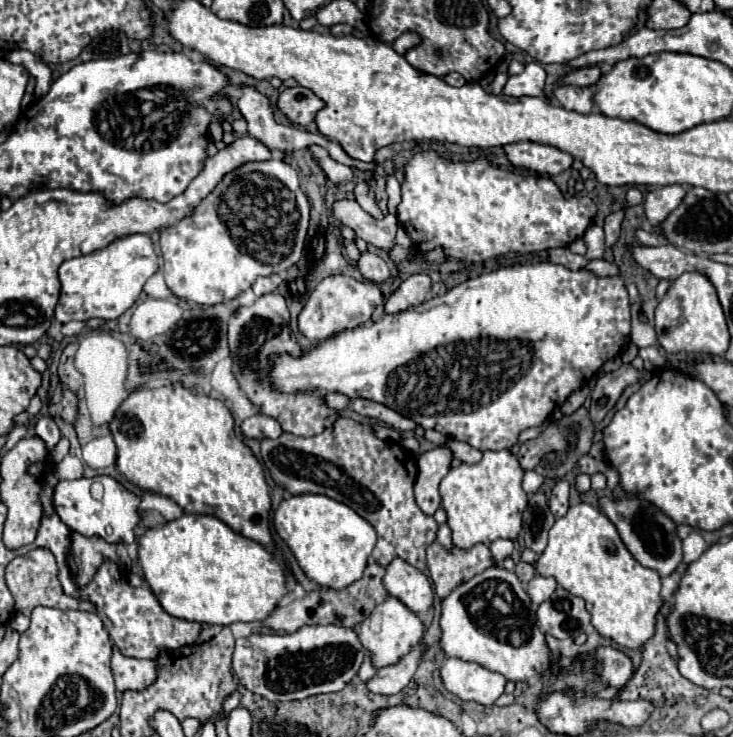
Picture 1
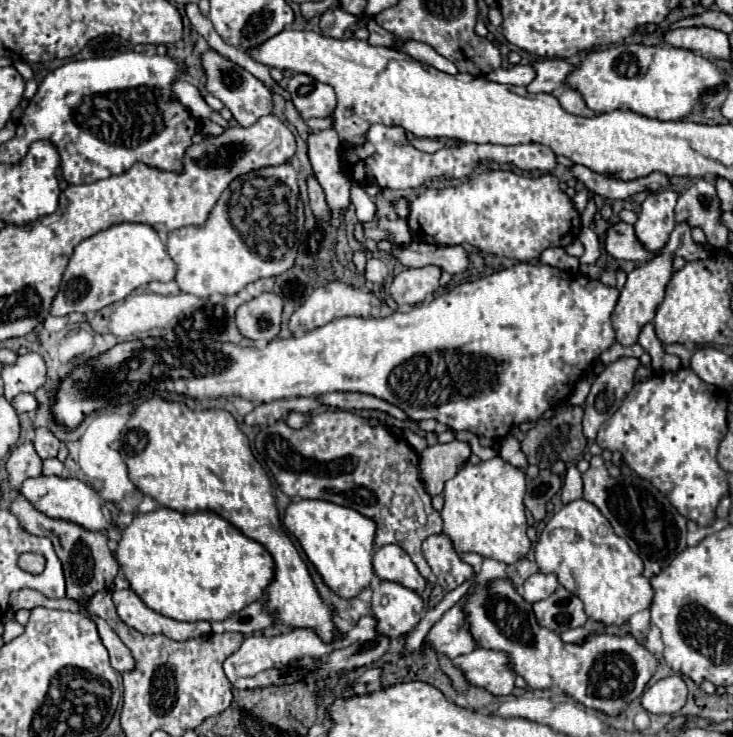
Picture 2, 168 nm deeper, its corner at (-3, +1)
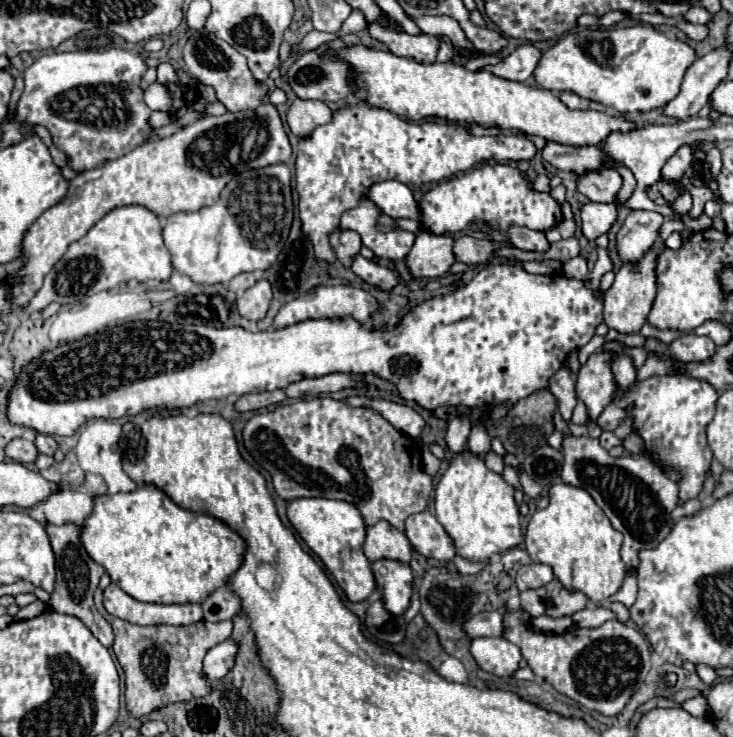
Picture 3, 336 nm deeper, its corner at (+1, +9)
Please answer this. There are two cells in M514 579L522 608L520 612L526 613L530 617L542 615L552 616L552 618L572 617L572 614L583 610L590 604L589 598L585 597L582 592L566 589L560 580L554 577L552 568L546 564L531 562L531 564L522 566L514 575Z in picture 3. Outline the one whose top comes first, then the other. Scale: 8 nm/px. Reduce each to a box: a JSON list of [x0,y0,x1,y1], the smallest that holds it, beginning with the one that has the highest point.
[[514,562,554,592],[517,577,589,618]]

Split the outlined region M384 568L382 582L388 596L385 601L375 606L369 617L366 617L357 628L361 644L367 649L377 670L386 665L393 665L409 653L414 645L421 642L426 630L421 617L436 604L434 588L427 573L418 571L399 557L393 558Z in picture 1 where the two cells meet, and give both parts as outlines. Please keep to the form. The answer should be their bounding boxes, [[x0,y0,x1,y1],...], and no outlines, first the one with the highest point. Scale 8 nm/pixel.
[[382,557,436,617],[357,595,426,670]]

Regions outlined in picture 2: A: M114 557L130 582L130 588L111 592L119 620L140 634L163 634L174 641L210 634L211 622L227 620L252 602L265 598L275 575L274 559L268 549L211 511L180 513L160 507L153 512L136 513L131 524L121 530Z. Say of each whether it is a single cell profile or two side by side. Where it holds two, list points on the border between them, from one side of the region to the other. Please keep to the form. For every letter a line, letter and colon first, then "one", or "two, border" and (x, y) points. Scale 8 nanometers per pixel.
A: two, border (130, 588), (152, 609), (172, 617), (180, 623), (198, 620), (210, 623)

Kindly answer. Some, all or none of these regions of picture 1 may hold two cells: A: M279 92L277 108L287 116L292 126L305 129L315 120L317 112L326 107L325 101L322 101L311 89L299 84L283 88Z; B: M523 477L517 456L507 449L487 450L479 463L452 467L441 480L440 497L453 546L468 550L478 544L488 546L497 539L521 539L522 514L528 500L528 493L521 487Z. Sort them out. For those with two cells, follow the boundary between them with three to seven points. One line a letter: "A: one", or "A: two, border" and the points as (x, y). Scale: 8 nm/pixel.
A: one
B: one

